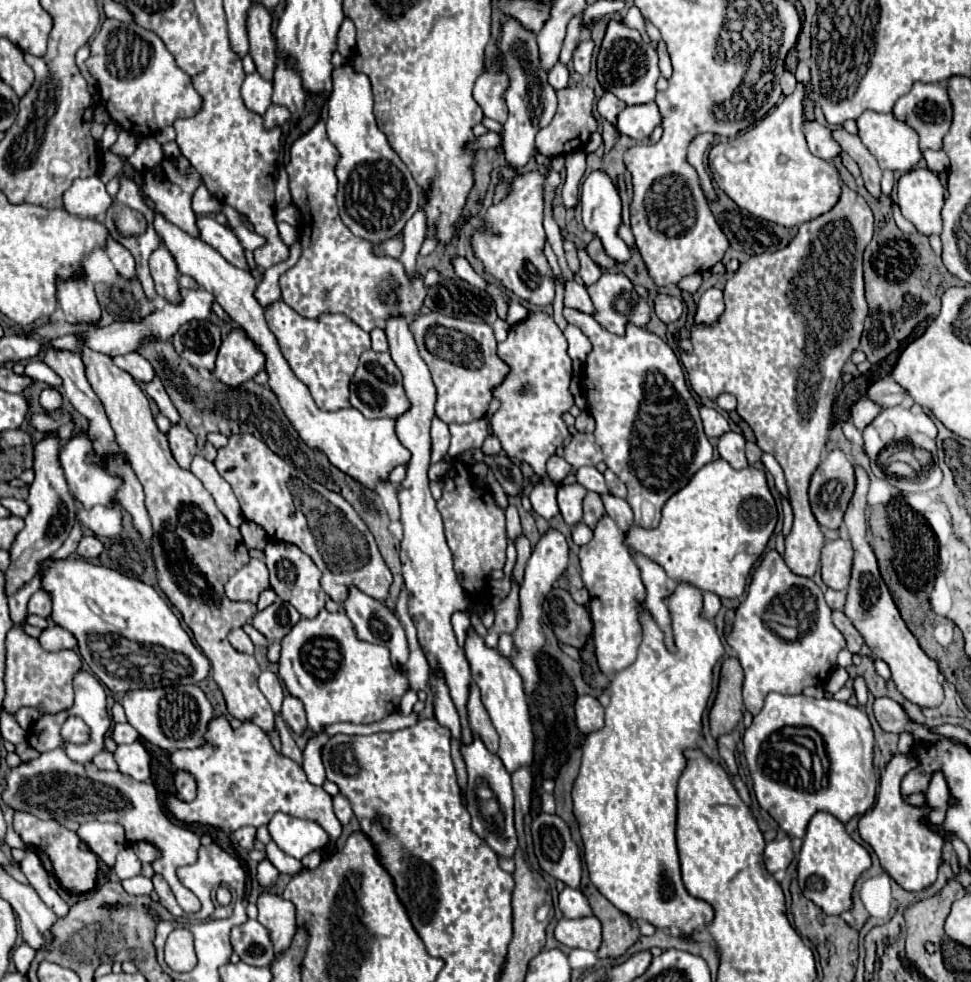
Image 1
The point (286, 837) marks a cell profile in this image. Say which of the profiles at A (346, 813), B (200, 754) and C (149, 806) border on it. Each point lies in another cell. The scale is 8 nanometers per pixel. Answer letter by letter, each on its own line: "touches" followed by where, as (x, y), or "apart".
A: apart
B: touches (300, 818)
C: apart

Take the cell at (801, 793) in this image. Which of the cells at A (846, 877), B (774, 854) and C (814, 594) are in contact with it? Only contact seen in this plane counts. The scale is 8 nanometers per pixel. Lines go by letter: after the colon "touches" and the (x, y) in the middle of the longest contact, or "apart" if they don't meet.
A: touches (816, 812)
B: touches (788, 835)
C: touches (776, 692)

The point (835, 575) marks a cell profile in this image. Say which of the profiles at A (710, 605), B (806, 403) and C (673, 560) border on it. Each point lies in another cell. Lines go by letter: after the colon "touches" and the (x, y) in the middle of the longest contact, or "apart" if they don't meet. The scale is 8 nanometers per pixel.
A: apart
B: touches (819, 556)
C: apart

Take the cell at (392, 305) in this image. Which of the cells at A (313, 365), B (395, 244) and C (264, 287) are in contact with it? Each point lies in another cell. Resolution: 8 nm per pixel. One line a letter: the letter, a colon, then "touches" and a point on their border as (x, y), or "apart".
A: touches (324, 314)
B: touches (383, 254)
C: touches (279, 284)

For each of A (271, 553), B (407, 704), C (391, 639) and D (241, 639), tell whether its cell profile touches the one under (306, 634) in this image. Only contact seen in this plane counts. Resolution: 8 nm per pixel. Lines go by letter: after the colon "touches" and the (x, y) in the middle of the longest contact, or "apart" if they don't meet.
A: touches (313, 616)
B: touches (400, 700)
C: touches (368, 641)
D: apart

